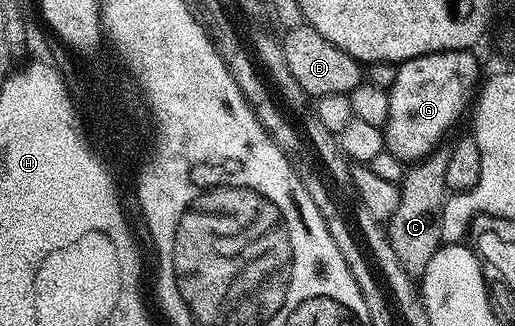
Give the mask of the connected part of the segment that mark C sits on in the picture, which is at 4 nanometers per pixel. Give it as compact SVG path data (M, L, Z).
M443 144L432 150L426 158L421 158L406 167L403 181L399 186L399 206L385 223L388 242L397 254L402 268L410 276L421 276L425 268L429 268L429 260L433 260L433 252L444 245L441 220L443 206L449 197L445 172L450 155L451 146Z

